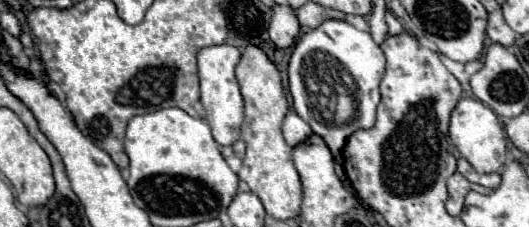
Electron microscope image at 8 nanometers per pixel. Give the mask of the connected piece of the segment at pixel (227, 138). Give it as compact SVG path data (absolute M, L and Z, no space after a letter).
M230 44L208 46L198 52L198 76L200 76L202 104L208 114L212 136L222 146L232 146L238 140L240 126L244 120L244 100L240 96L240 88L234 76L234 68L238 62L240 62L240 50Z

